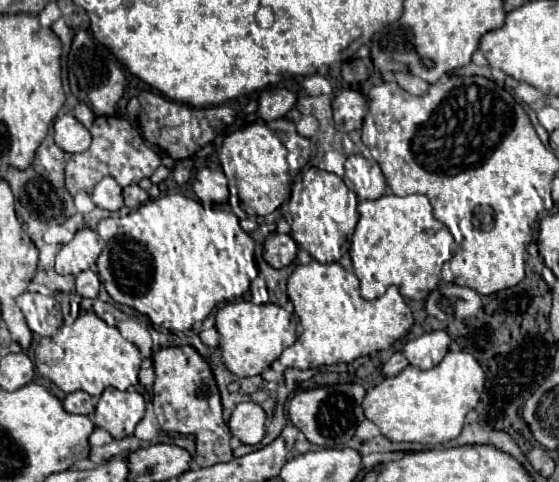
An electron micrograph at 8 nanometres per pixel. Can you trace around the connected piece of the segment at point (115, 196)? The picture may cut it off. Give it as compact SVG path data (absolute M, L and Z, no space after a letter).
M104 177L92 191L92 201L96 207L106 209L106 211L118 211L124 205L122 199L122 187L112 179Z

